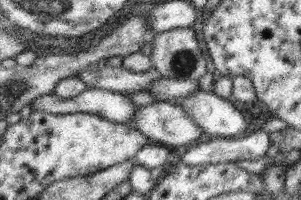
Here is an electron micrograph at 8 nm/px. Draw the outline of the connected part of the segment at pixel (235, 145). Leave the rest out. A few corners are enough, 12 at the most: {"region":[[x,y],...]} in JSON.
{"region":[[269,132],[217,137],[192,146],[187,165],[257,161],[272,154]]}

